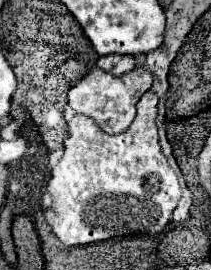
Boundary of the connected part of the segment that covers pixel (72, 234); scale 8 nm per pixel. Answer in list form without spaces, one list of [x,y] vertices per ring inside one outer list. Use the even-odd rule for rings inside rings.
[[[147,91],[139,99],[137,117],[133,119],[131,127],[119,135],[105,135],[105,131],[101,131],[93,123],[93,119],[85,115],[75,115],[69,121],[65,155],[53,169],[51,181],[41,201],[45,219],[63,245],[67,247],[87,245],[87,243],[97,243],[111,237],[123,237],[123,235],[155,235],[163,231],[165,225],[171,221],[171,215],[181,199],[181,187],[177,183],[177,175],[169,167],[165,155],[161,153],[155,117],[157,117],[157,95],[153,91]],[[111,197],[115,197],[115,203],[117,203],[115,205],[117,209],[113,209],[113,213],[111,209],[109,211],[103,209],[105,199],[111,199]]]

